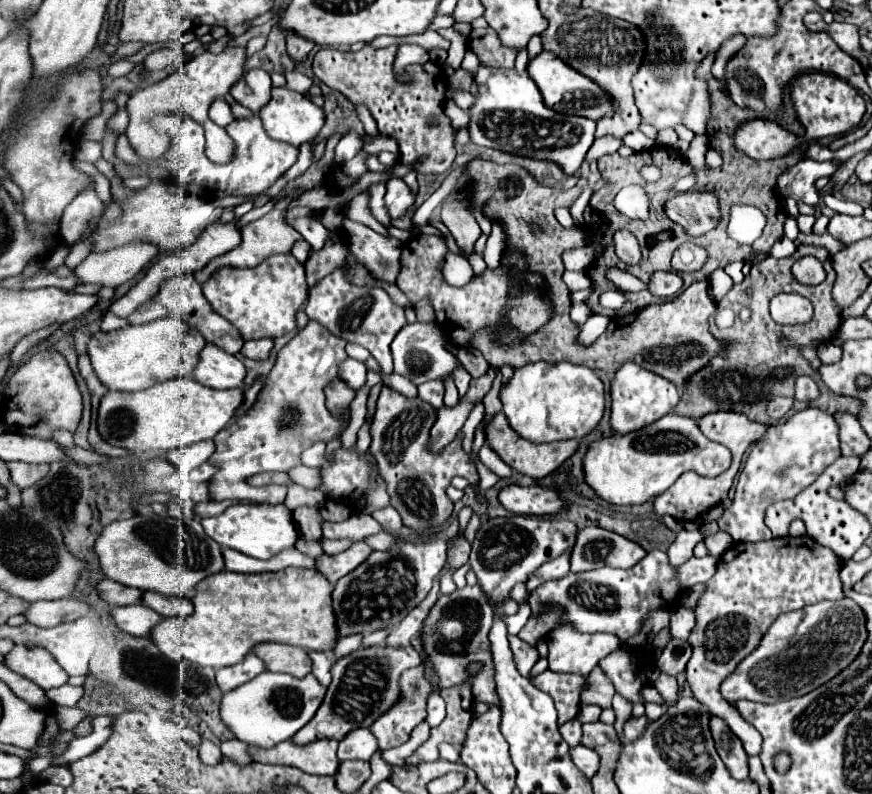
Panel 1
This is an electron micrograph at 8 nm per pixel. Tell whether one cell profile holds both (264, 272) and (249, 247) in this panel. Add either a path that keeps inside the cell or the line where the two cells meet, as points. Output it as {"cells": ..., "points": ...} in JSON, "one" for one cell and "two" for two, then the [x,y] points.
{"cells":"two","points":[[207,282],[218,270],[225,268],[251,268],[258,266],[260,262],[265,261],[266,258],[272,257],[274,254],[291,253]]}

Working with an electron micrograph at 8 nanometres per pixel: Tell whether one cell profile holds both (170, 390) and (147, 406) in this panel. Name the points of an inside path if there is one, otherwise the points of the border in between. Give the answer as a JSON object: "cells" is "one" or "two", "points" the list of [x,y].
{"cells":"one","points":[[158,402]]}

